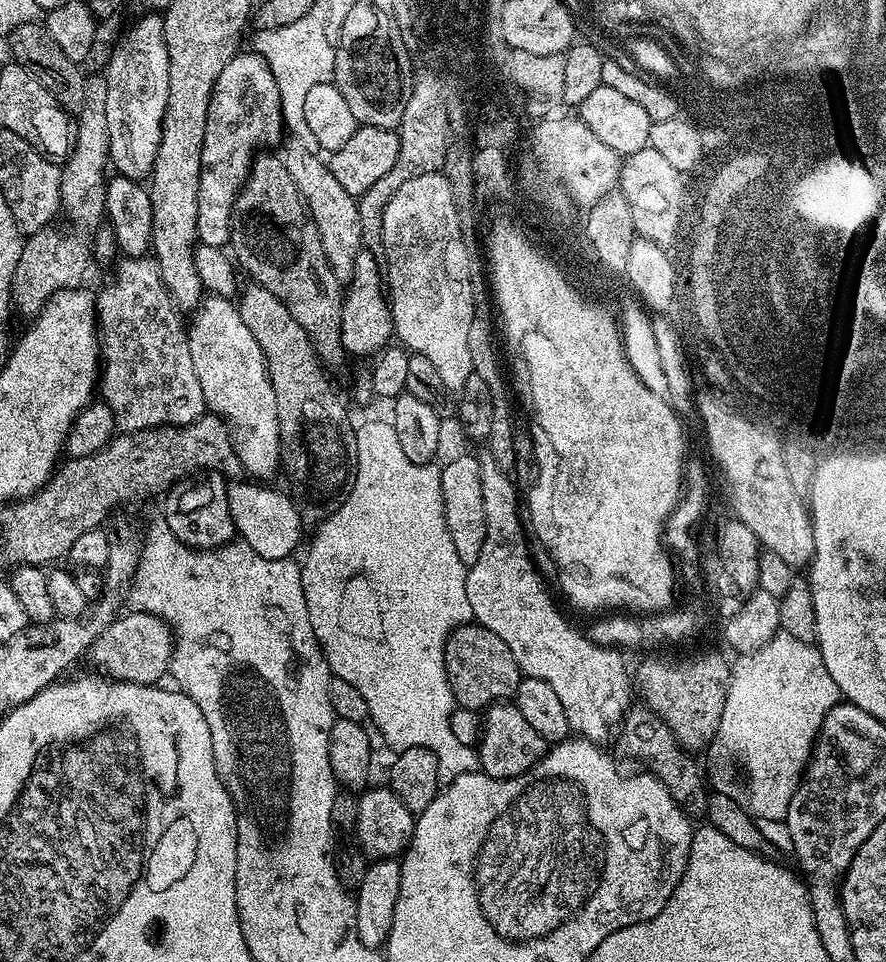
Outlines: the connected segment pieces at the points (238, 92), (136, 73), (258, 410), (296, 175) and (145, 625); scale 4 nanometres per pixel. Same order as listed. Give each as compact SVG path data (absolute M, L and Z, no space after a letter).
M237 51L236 56L222 66L222 74L218 74L218 82L214 82L202 142L198 240L215 248L224 248L229 243L232 207L260 150L256 148L278 143L286 127L278 83L271 67L256 51L244 51Z
M144 14L123 36L124 33L108 62L104 85L106 126L110 130L108 154L111 167L116 167L119 175L143 181L151 173L152 163L158 154L162 118L166 114L166 98L170 92L170 62L164 41L163 15Z
M205 295L191 316L192 324L190 320L186 328L188 349L194 366L194 374L198 374L198 382L202 386L207 411L231 425L230 435L241 469L245 473L248 471L253 481L271 481L268 479L282 468L282 441L278 426L278 402L274 402L274 386L270 382L262 346L258 346L258 338L250 334L250 326L242 322L239 307L229 297Z
M292 140L282 151L282 159L286 170L294 178L300 196L304 200L308 212L312 216L314 226L322 238L322 250L334 270L337 280L347 282L352 278L356 256L364 244L362 226L362 208L357 197L346 194L338 178L329 170L327 163L319 160L300 140Z
M135 610L129 613L129 616L121 615L113 619L97 635L86 653L87 659L92 659L101 668L97 669L109 680L121 680L127 684L159 685L163 681L160 679L167 677L172 667L172 630L161 616L151 616Z

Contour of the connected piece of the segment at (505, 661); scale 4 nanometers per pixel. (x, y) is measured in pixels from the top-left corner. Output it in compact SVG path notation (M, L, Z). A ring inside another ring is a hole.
M475 622L463 624L448 636L444 644L444 669L453 701L461 708L475 710L487 710L494 704L511 701L522 679L510 646L506 646L498 634Z

